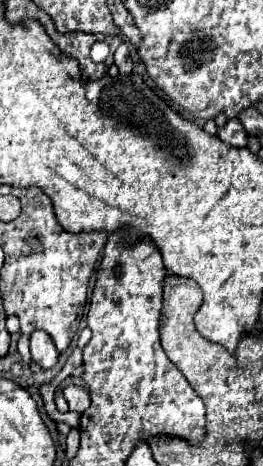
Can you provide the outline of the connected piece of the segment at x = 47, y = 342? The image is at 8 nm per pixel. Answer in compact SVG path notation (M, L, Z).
M34 331L30 335L30 351L32 351L32 359L44 369L54 367L60 357L54 341L46 331Z

